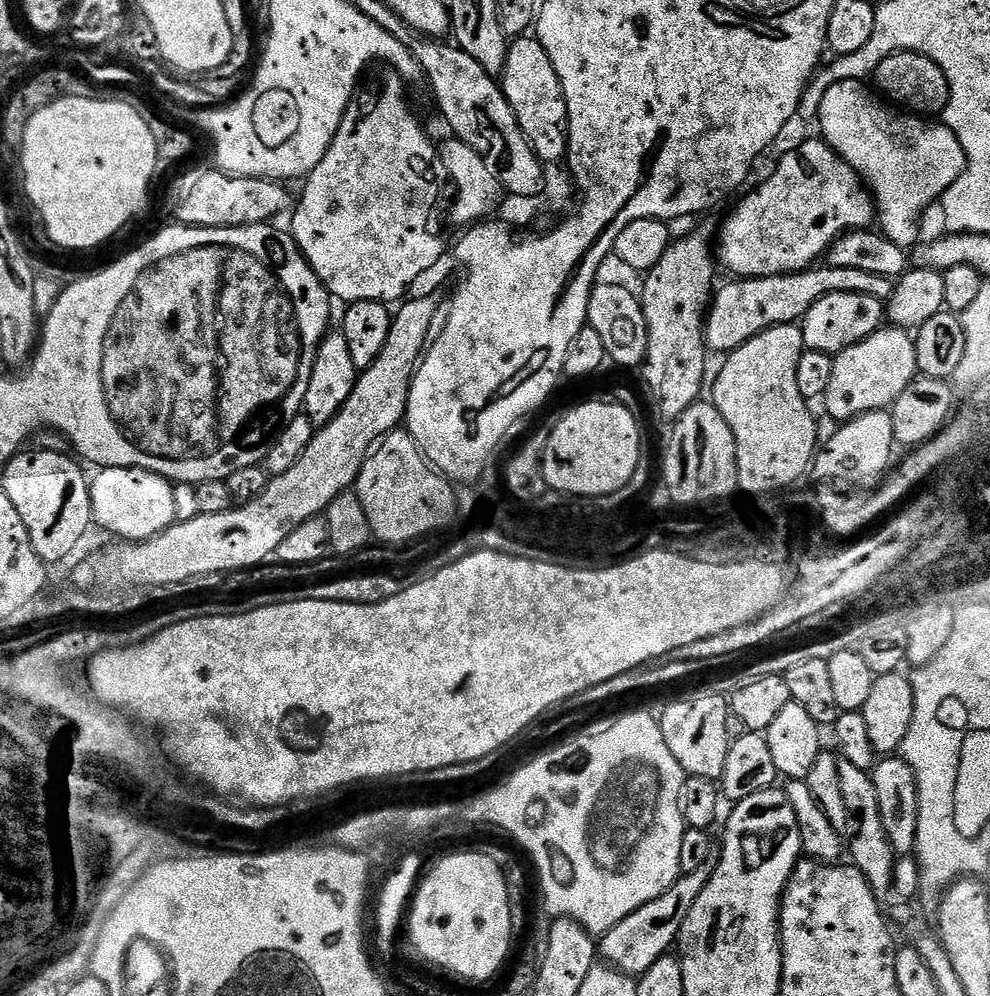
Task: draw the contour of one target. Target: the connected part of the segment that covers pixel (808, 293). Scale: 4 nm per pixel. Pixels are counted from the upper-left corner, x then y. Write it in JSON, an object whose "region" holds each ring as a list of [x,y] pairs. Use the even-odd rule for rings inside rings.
{"region":[[[813,266],[802,272],[790,272],[787,276],[754,276],[740,278],[736,284],[717,287],[706,313],[706,344],[713,353],[727,354],[740,348],[750,338],[770,330],[773,326],[795,324],[803,321],[814,302],[830,294],[866,294],[886,302],[892,297],[893,281],[882,274],[866,273],[853,267]]]}

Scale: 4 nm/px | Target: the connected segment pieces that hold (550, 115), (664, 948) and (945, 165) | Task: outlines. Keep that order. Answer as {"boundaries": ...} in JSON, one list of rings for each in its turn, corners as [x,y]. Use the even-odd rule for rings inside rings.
{"boundaries":[[[[525,34],[509,43],[506,66],[502,73],[502,87],[504,97],[510,102],[518,118],[518,126],[524,137],[528,139],[528,145],[534,150],[534,154],[548,166],[551,166],[555,160],[563,161],[568,154],[568,103],[564,97],[558,74],[554,70],[554,62],[550,62],[550,54],[546,54],[539,39]]],[[[715,855],[706,858],[706,863],[700,869],[694,870],[694,874],[681,875],[680,879],[674,882],[674,886],[670,886],[670,890],[662,894],[662,898],[654,898],[654,902],[646,902],[646,906],[634,910],[634,914],[622,918],[618,926],[614,926],[599,937],[599,959],[607,967],[623,972],[625,976],[639,978],[646,970],[650,970],[650,966],[654,966],[654,962],[669,955],[679,941],[682,922],[686,922],[686,914],[690,914],[690,906],[694,906],[706,882],[710,882],[716,869],[716,862]]],[[[858,80],[838,82],[830,86],[830,90],[826,90],[820,103],[819,135],[856,171],[856,175],[871,192],[882,235],[895,246],[912,250],[921,239],[920,219],[923,218],[924,211],[931,204],[933,207],[946,194],[946,190],[954,186],[956,179],[964,173],[968,159],[962,150],[962,142],[958,142],[958,138],[943,122],[929,122],[915,114],[905,114],[903,111],[884,107],[888,107],[885,101],[877,98],[867,83]]]]}

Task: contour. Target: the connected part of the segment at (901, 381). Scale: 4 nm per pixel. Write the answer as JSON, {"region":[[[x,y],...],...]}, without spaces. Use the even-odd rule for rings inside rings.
{"region":[[[882,326],[862,342],[835,353],[834,374],[822,407],[836,422],[847,422],[867,412],[879,414],[891,409],[898,394],[902,394],[917,376],[915,339],[903,328]]]}

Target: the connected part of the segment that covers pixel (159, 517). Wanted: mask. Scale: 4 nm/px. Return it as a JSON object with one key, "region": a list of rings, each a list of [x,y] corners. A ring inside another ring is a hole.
{"region":[[[100,468],[97,476],[91,477],[88,485],[90,494],[90,506],[95,527],[105,528],[116,536],[121,536],[124,542],[139,542],[141,540],[153,540],[158,534],[177,523],[174,514],[174,490],[173,481],[165,476],[154,474],[145,468]]]}

